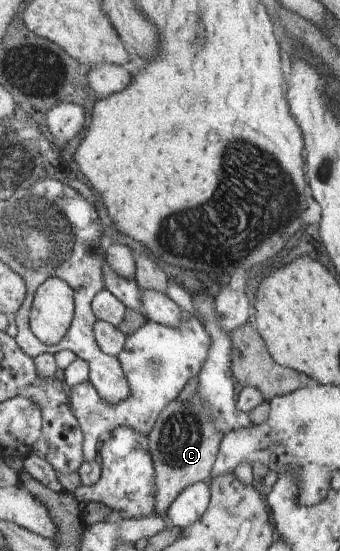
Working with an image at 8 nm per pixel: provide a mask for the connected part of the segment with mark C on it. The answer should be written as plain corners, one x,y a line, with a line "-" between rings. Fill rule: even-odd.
197,389
186,401
177,397
169,403
159,415
158,423
149,437
158,478
156,513
167,515
168,508
185,488
211,478
224,434
214,423
212,414
204,403
204,396

